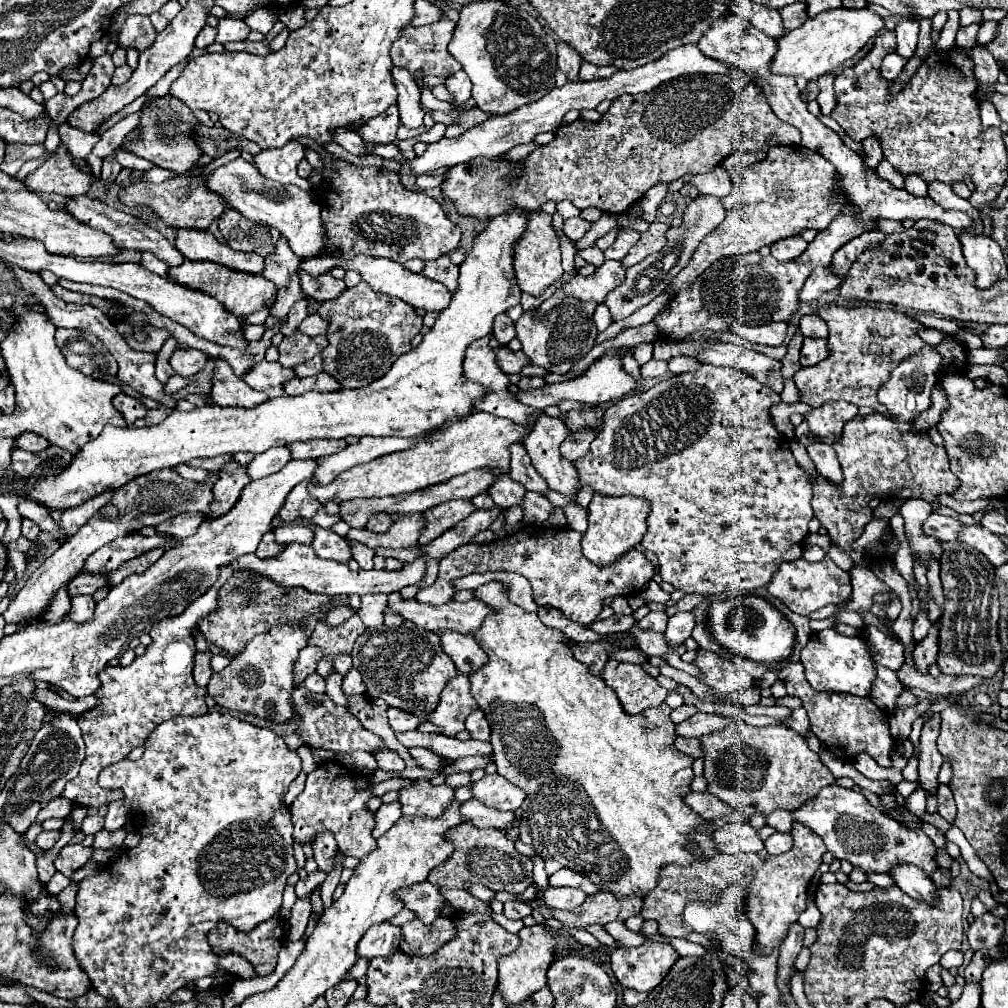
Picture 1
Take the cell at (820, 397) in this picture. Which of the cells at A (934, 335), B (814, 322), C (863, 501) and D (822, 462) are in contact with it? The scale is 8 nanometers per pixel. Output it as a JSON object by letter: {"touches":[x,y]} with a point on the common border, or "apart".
{"A":{"touches":[919,336]},"B":{"touches":[826,323]},"C":{"touches":[888,378]},"D":"apart"}

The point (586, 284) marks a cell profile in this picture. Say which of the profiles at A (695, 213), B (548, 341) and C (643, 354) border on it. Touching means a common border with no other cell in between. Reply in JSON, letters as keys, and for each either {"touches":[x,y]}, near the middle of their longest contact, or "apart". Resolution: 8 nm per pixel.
{"A":{"touches":[616,286]},"B":{"touches":[561,301]},"C":"apart"}

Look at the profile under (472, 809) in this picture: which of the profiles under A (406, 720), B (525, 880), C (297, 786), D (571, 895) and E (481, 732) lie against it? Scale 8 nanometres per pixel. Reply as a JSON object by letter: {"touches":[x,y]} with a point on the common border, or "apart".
{"A":"apart","B":{"touches":[485,827]},"C":"apart","D":"apart","E":"apart"}

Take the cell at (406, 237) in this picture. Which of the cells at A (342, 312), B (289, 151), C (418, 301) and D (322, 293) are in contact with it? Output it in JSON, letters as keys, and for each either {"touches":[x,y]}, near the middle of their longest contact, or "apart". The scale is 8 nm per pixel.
{"A":"apart","B":{"touches":[310,184]},"C":{"touches":[374,257]},"D":{"touches":[313,277]}}

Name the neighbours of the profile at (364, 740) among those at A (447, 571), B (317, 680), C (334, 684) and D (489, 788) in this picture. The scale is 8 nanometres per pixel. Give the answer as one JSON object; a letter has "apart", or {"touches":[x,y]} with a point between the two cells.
{"A":"apart","B":{"touches":[312,690]},"C":{"touches":[333,701]},"D":"apart"}

